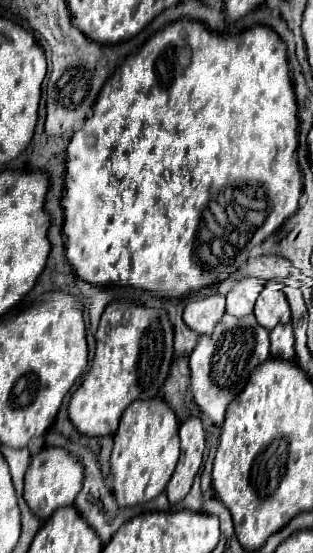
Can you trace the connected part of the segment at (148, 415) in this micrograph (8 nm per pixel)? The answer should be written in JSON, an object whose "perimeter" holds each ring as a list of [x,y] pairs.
{"perimeter":[[[136,400],[122,414],[120,428],[114,434],[112,476],[114,496],[120,506],[134,506],[156,498],[168,484],[178,462],[178,418],[164,400]]]}

